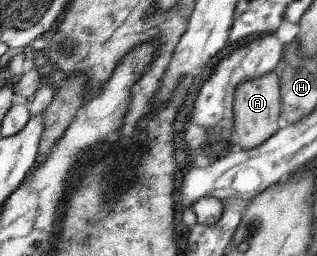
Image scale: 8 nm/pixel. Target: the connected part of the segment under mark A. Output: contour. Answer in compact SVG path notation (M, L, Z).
M277 71L269 72L265 76L253 78L237 86L233 102L234 136L237 149L251 150L263 144L280 129L278 124L279 114L281 114L280 86Z

